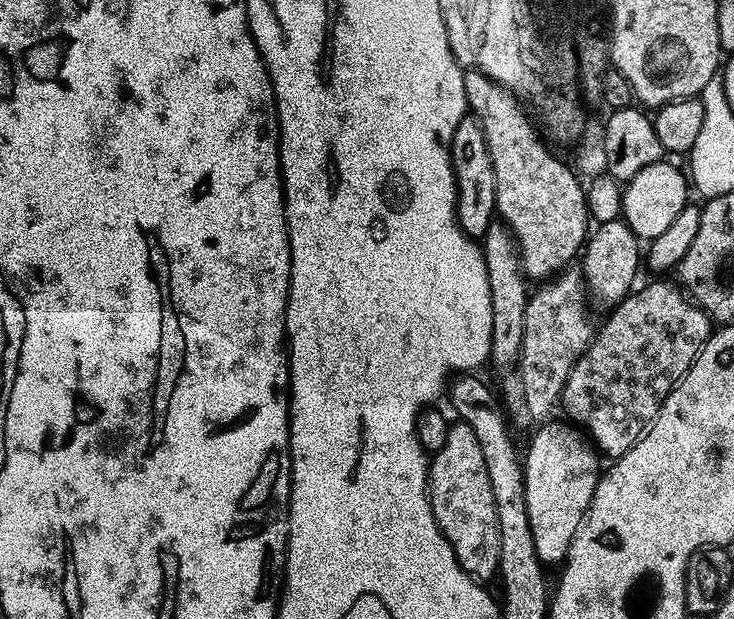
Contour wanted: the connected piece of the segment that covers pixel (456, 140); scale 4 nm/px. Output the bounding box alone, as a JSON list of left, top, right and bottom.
[450,114,496,238]

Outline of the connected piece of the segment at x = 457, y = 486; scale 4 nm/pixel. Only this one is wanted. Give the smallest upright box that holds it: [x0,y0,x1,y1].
[427,423,499,582]

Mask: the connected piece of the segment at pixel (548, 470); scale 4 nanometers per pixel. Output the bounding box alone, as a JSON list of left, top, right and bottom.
[522,423,598,566]

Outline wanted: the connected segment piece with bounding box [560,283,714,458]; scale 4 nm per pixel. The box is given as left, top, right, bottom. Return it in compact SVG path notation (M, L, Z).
M673 284L637 287L629 292L623 302L611 309L607 313L608 321L601 328L599 325L598 331L592 337L592 345L570 372L564 393L560 396L562 409L569 416L565 417L577 429L583 430L587 439L601 453L604 451L608 458L626 454L626 450L634 447L641 436L652 427L664 400L675 390L676 383L688 373L708 339L712 337L714 321Z

